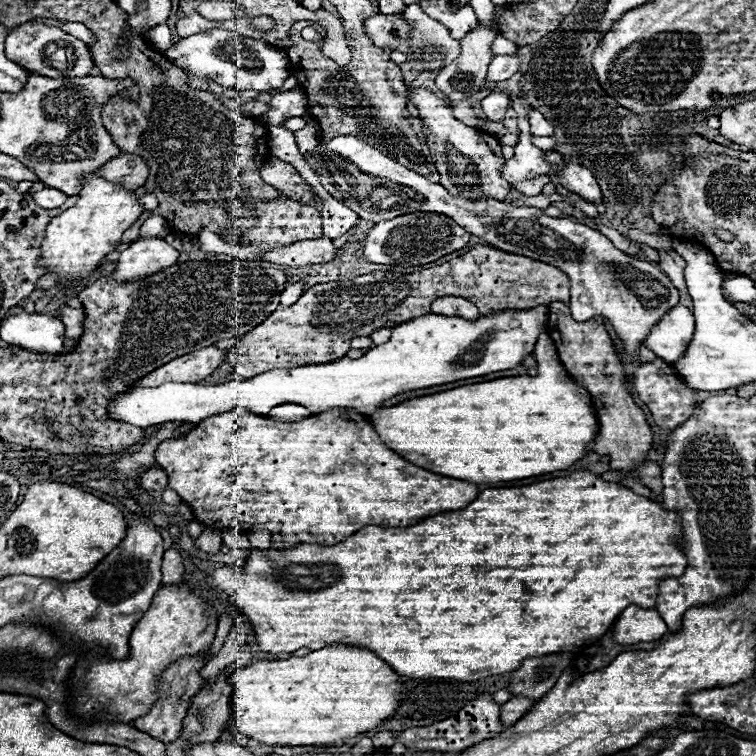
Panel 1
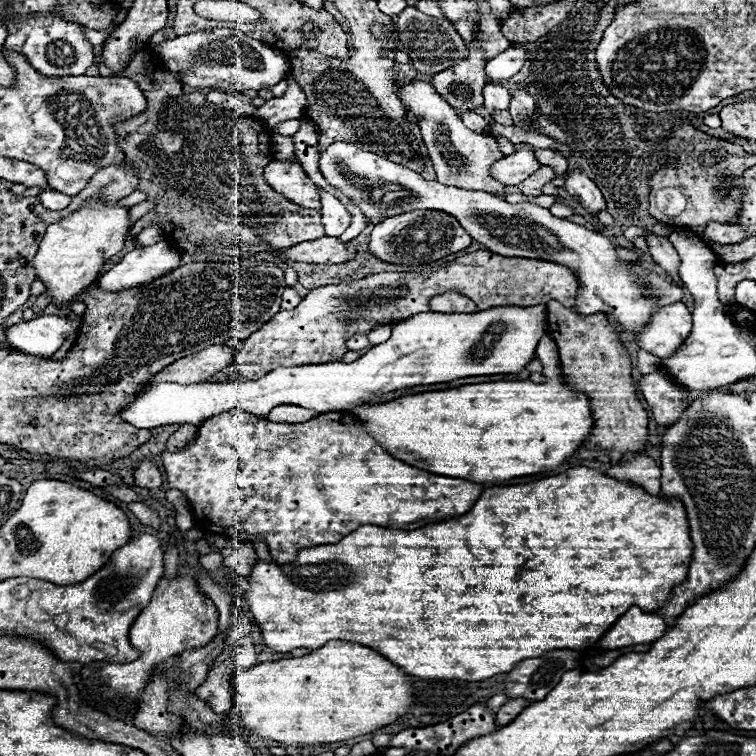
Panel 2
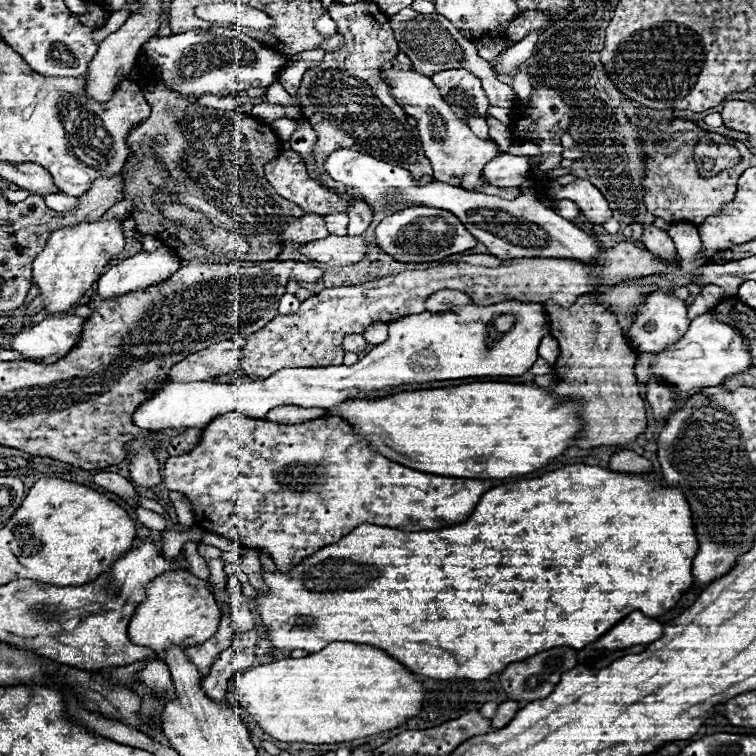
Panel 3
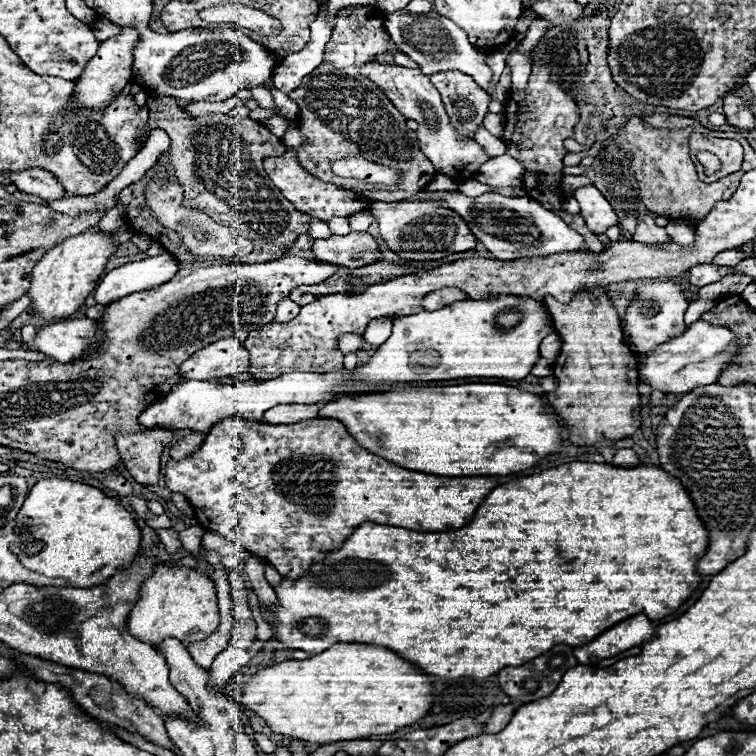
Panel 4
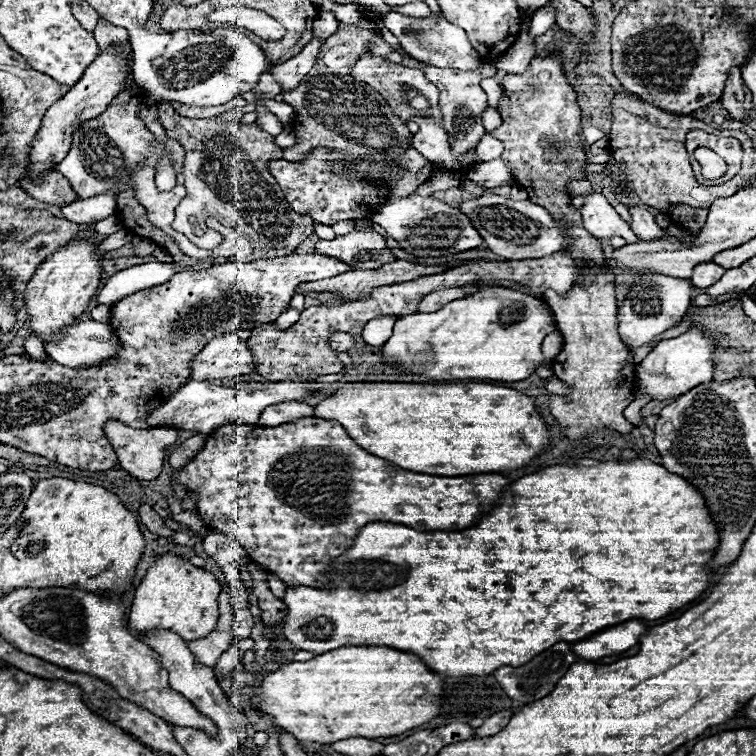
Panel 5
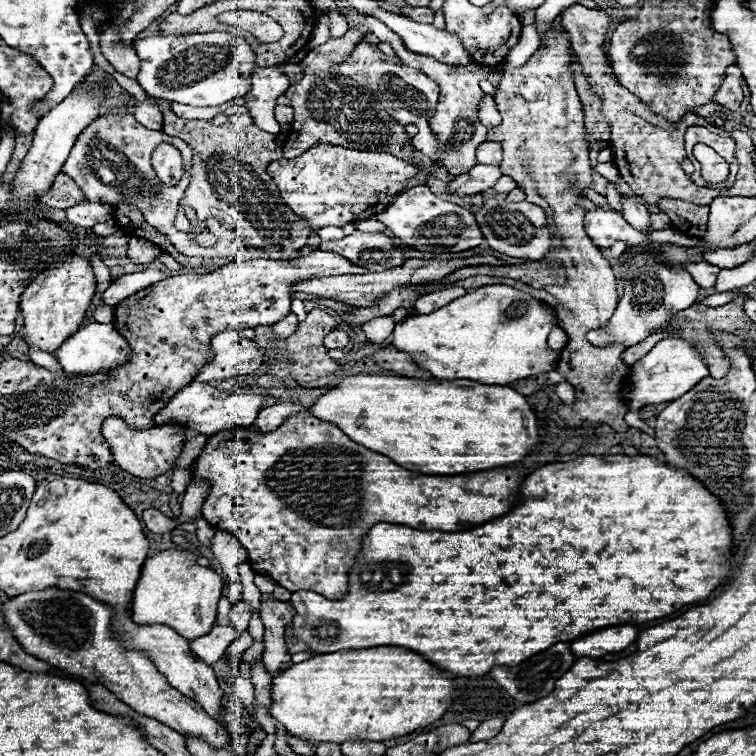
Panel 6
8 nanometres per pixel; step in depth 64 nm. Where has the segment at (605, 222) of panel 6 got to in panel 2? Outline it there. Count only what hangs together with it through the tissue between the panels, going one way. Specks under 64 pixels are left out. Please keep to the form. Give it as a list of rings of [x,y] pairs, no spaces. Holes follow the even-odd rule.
[[[570,170],[564,182],[564,188],[568,190],[568,194],[580,198],[582,206],[590,212],[600,212],[606,208],[606,202],[598,190],[598,186],[582,172],[582,170]]]

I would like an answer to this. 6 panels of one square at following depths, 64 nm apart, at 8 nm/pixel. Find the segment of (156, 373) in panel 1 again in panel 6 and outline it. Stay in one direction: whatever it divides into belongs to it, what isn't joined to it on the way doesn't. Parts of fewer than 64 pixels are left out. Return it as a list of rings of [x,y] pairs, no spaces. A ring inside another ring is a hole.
[[[226,330],[212,338],[210,360],[198,370],[194,380],[228,380],[238,374],[254,374],[262,364],[262,356],[252,340],[240,336],[238,330]]]

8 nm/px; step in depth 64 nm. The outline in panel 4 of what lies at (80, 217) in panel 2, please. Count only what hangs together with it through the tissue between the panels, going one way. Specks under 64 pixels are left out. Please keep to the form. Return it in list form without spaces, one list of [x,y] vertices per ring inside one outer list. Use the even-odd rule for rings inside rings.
[[[100,228],[84,230],[50,248],[32,270],[32,286],[28,292],[32,296],[36,314],[42,316],[44,322],[48,324],[48,322],[64,320],[66,316],[78,312],[78,308],[96,288],[100,274],[106,268],[106,262],[116,250],[118,250],[118,244],[114,240],[114,234],[104,232]]]

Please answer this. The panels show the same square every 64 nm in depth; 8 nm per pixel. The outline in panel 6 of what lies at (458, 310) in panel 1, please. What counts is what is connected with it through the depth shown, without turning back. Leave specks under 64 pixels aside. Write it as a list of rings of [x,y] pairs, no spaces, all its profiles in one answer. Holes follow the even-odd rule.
[[[456,286],[446,288],[446,290],[438,290],[438,292],[430,292],[430,294],[424,294],[420,300],[416,300],[414,310],[418,314],[430,314],[430,312],[438,310],[440,306],[446,306],[448,302],[452,302],[452,300],[464,296],[464,294],[466,294],[466,290],[464,288],[456,288]]]

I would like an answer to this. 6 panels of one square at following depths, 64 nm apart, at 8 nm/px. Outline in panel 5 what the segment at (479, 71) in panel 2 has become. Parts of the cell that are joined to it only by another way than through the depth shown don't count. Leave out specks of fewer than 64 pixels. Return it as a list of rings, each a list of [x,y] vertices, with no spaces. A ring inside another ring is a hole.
[[[406,58],[406,64],[408,66],[418,66],[426,72],[428,80],[432,84],[438,86],[440,90],[440,108],[444,112],[444,128],[450,132],[450,144],[452,144],[452,150],[456,154],[464,154],[468,152],[470,148],[476,148],[478,140],[484,136],[484,126],[482,126],[482,114],[484,110],[488,108],[488,102],[486,102],[486,94],[484,90],[480,88],[480,80],[486,76],[486,74],[474,74],[474,72],[462,72],[462,70],[456,70],[456,68],[432,68],[432,66],[422,66],[418,64],[416,60],[412,58]]]

